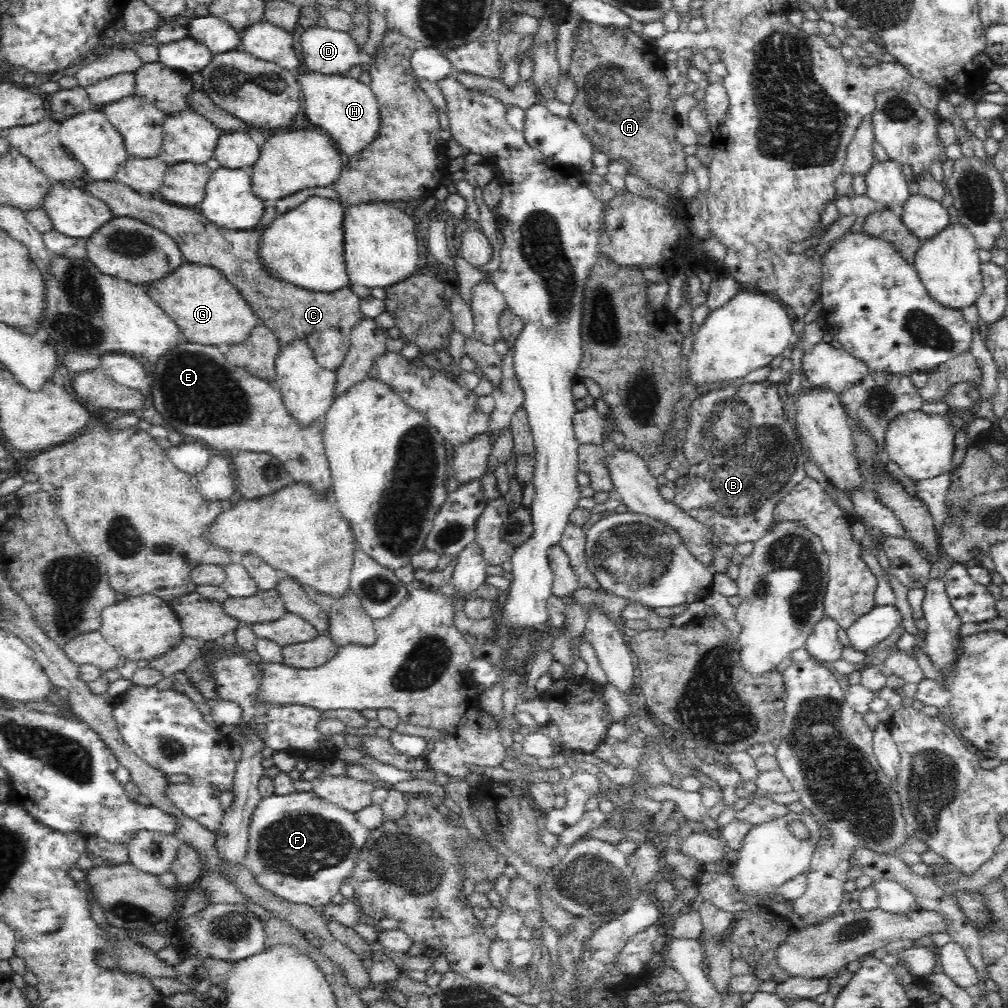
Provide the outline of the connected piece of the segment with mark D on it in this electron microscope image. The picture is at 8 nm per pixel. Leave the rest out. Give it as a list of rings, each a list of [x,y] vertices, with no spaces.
[[[315,25],[301,34],[304,62],[318,74],[346,74],[352,66],[367,65],[373,60],[350,36],[329,27]]]

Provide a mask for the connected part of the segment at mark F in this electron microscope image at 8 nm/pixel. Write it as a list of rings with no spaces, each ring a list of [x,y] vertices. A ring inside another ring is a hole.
[[[314,791],[262,797],[251,816],[248,830],[245,866],[256,882],[276,896],[294,904],[309,904],[317,909],[330,903],[330,898],[340,890],[344,878],[349,878],[362,847],[371,831],[359,824],[356,815],[326,799],[316,797]]]

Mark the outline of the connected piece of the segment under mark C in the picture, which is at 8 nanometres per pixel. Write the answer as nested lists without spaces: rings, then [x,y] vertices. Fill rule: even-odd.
[[[115,179],[93,183],[78,180],[75,184],[104,202],[113,218],[136,218],[172,238],[178,244],[184,262],[210,266],[224,274],[250,304],[250,309],[254,309],[258,324],[266,325],[283,345],[290,346],[290,342],[302,338],[310,346],[318,364],[329,371],[335,372],[345,360],[351,346],[350,332],[365,318],[360,309],[360,297],[352,291],[350,284],[334,292],[316,293],[271,276],[260,259],[263,227],[252,230],[219,229],[198,210],[171,205],[156,198],[144,198]]]

